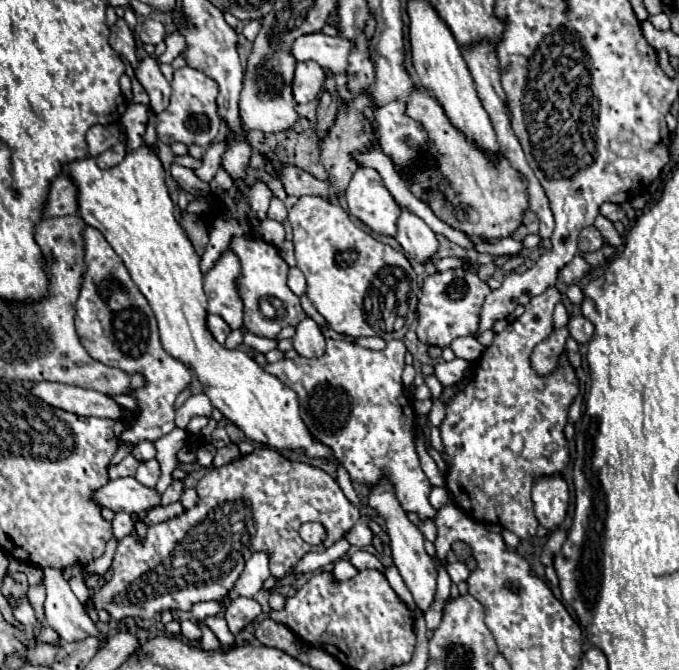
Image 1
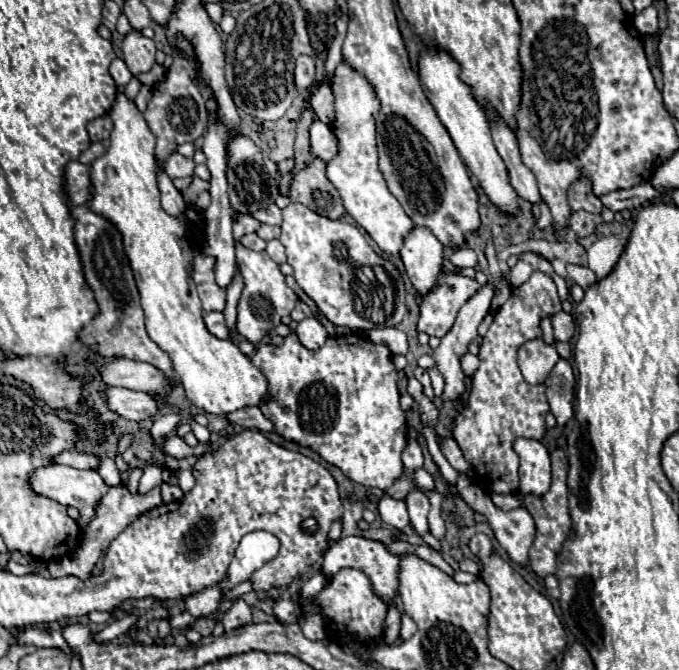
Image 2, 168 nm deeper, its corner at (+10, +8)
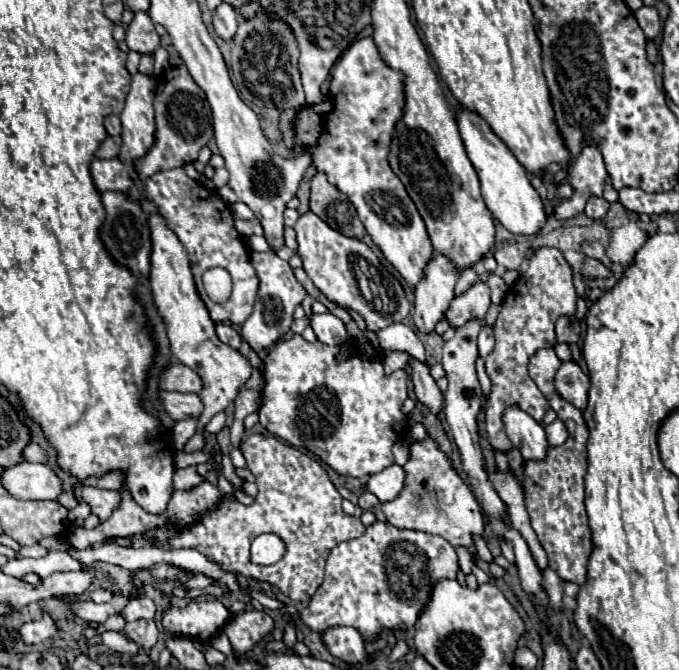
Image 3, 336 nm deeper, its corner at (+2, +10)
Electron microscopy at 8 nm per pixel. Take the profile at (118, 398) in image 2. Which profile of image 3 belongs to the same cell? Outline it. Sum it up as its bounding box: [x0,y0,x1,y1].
[160,391,204,421]

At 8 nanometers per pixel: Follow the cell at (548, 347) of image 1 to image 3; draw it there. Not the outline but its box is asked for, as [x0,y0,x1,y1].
[524,349,592,585]

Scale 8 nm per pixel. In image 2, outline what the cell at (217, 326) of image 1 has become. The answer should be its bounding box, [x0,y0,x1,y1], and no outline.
[204,311,228,339]

